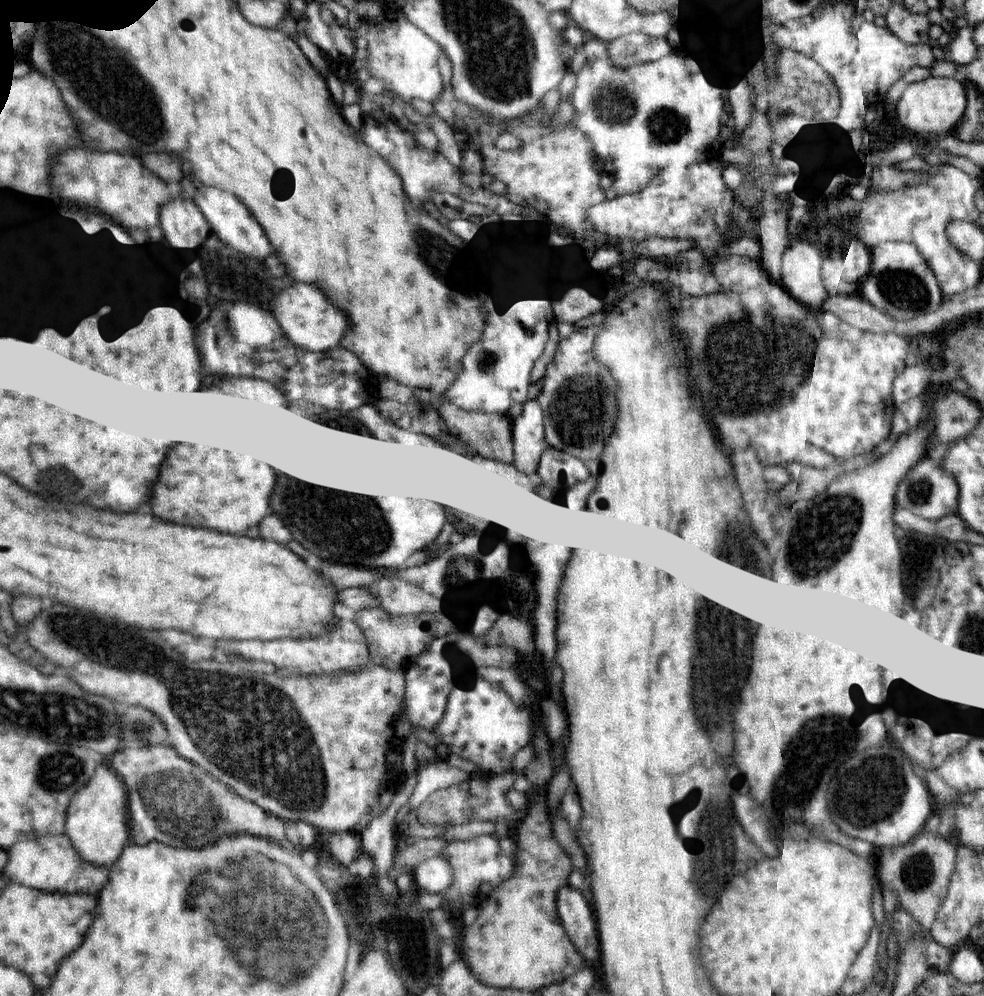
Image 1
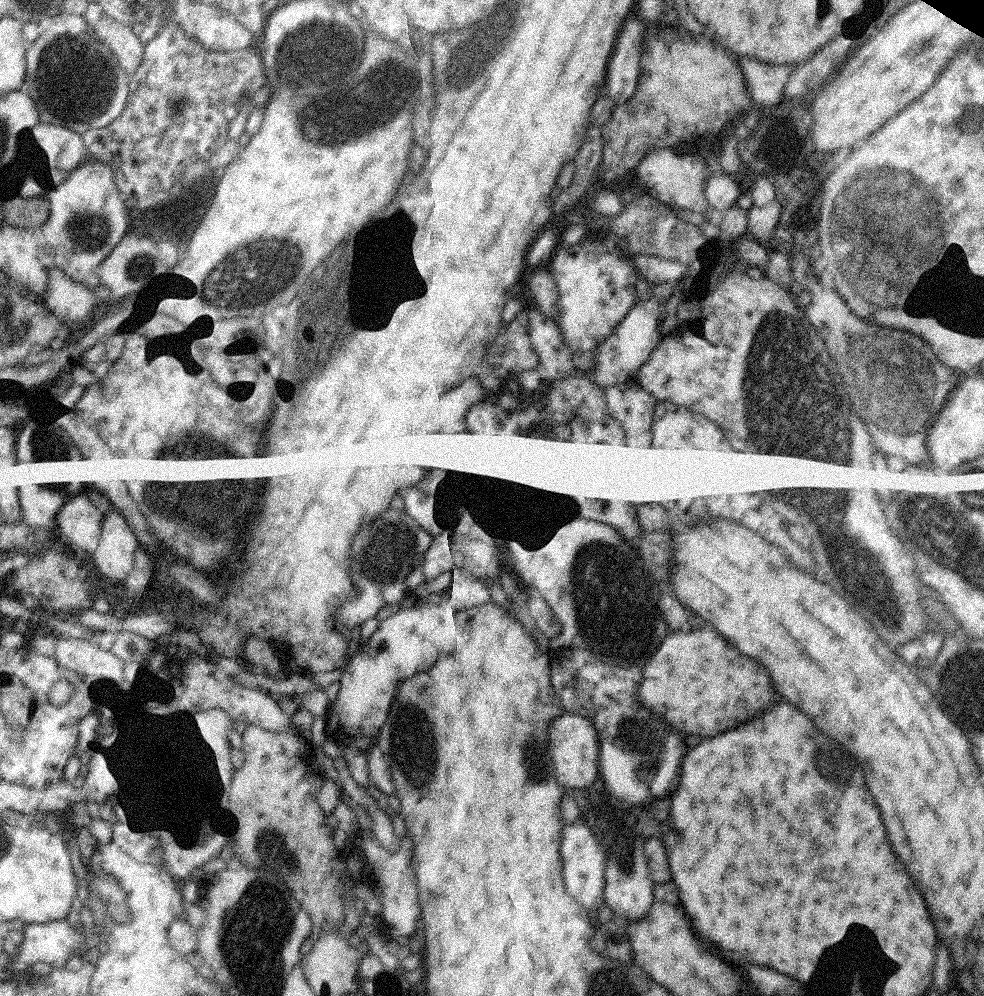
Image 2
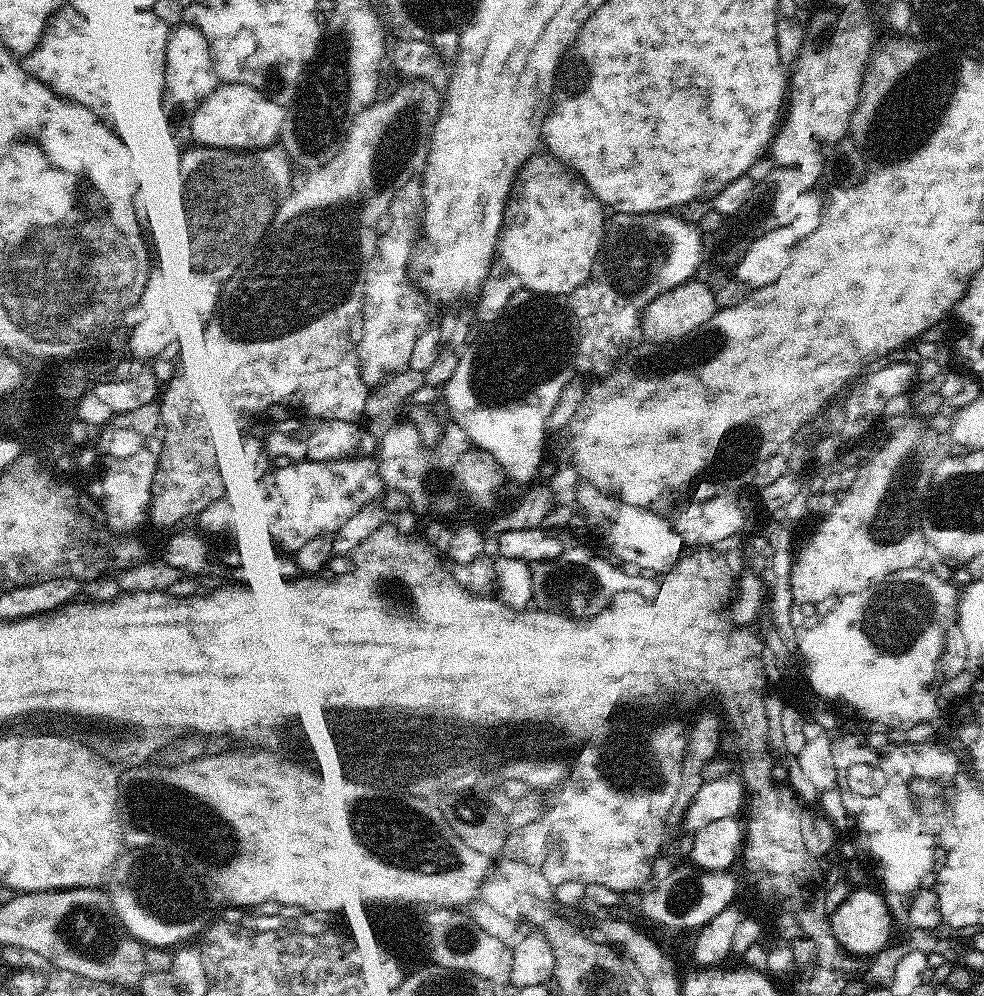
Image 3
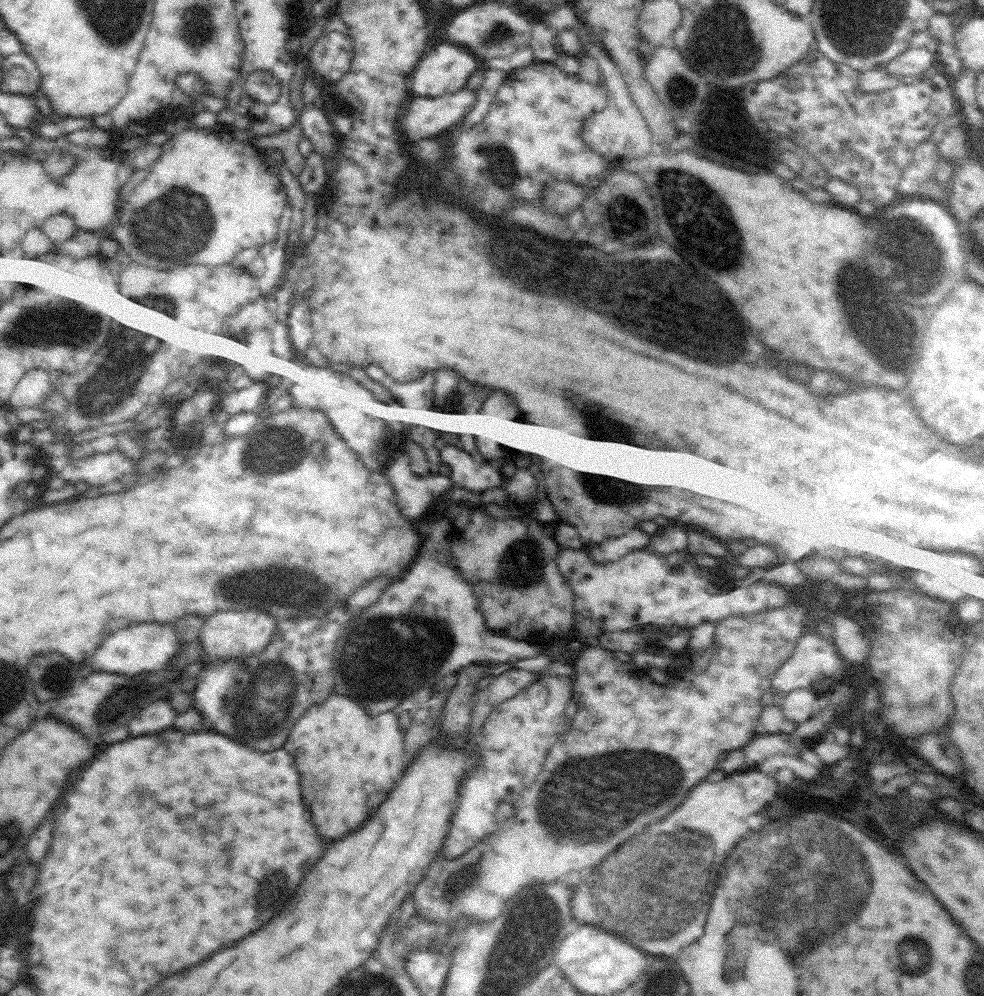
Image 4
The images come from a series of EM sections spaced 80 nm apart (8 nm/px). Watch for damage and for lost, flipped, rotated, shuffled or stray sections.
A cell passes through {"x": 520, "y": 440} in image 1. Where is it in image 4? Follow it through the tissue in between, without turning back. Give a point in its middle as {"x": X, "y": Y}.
{"x": 475, "y": 475}

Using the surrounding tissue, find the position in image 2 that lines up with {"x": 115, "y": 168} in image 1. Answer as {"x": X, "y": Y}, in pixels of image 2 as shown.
{"x": 664, "y": 962}

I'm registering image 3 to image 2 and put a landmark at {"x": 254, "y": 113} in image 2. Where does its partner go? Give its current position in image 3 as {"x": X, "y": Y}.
{"x": 252, "y": 914}

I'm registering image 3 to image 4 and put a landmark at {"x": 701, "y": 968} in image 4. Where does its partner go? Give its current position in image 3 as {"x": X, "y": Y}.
{"x": 111, "y": 165}

